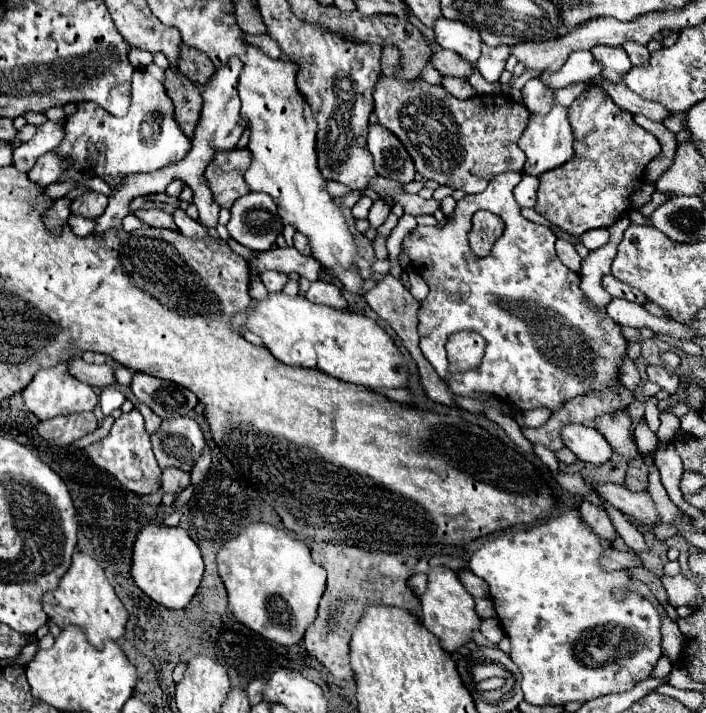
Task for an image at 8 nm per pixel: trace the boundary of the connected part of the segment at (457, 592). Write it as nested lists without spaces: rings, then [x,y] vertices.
[[[432,568],[428,574],[428,588],[422,594],[422,624],[440,638],[442,648],[458,652],[466,642],[472,642],[472,634],[480,630],[482,618],[474,610],[474,598],[460,584],[458,576],[448,568]]]

